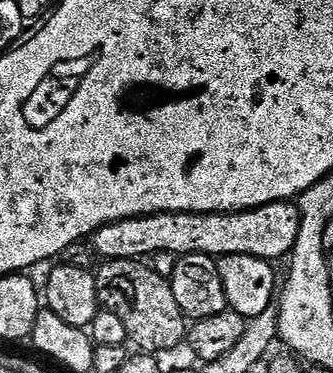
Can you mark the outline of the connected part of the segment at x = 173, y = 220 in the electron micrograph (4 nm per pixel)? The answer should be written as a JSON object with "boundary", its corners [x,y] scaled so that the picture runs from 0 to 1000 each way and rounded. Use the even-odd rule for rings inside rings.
{"boundary":[[[883,539],[811,542],[757,563],[715,563],[697,574],[571,574],[568,568],[495,568],[441,574],[429,584],[378,584],[339,601],[315,601],[267,641],[300,694],[420,697],[450,694],[483,676],[529,686],[613,681],[640,694],[676,686],[772,686],[805,697],[859,694],[892,654],[898,619],[898,555]]]}

